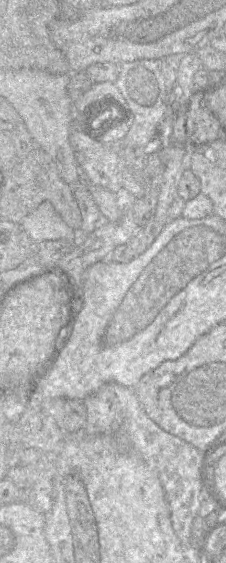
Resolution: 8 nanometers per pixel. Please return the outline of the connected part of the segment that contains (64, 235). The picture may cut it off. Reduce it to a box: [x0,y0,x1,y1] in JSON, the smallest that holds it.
[19,202,76,243]

